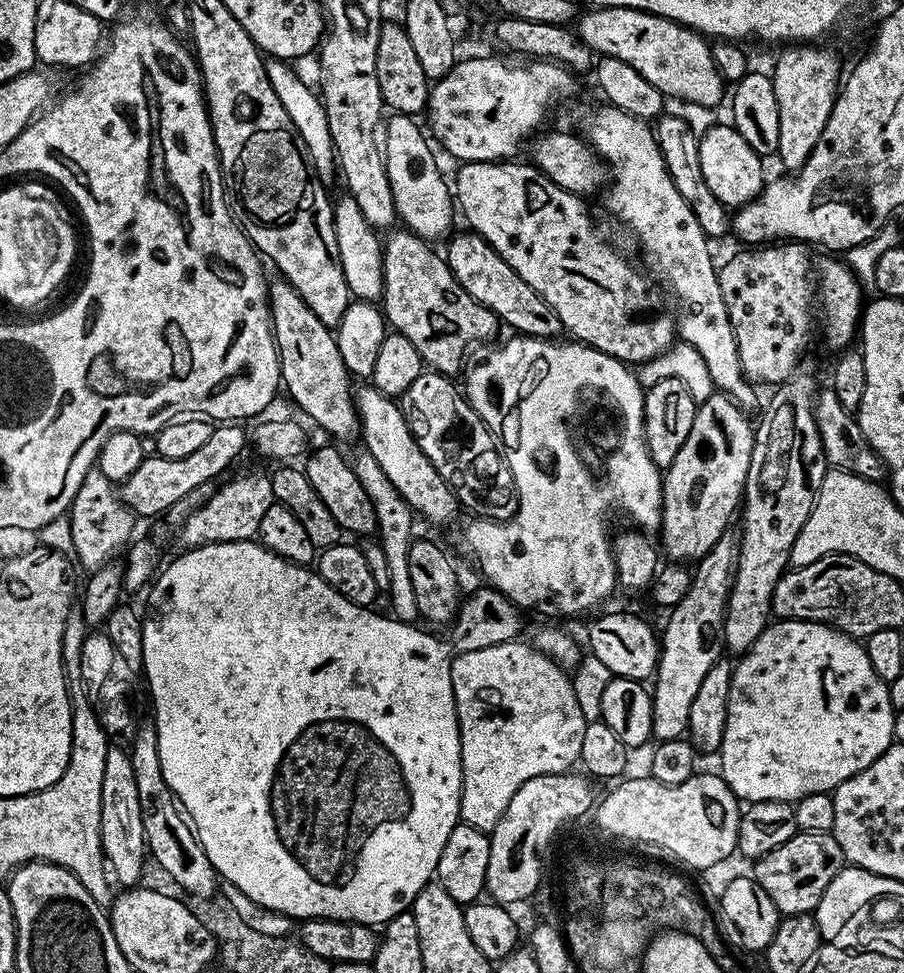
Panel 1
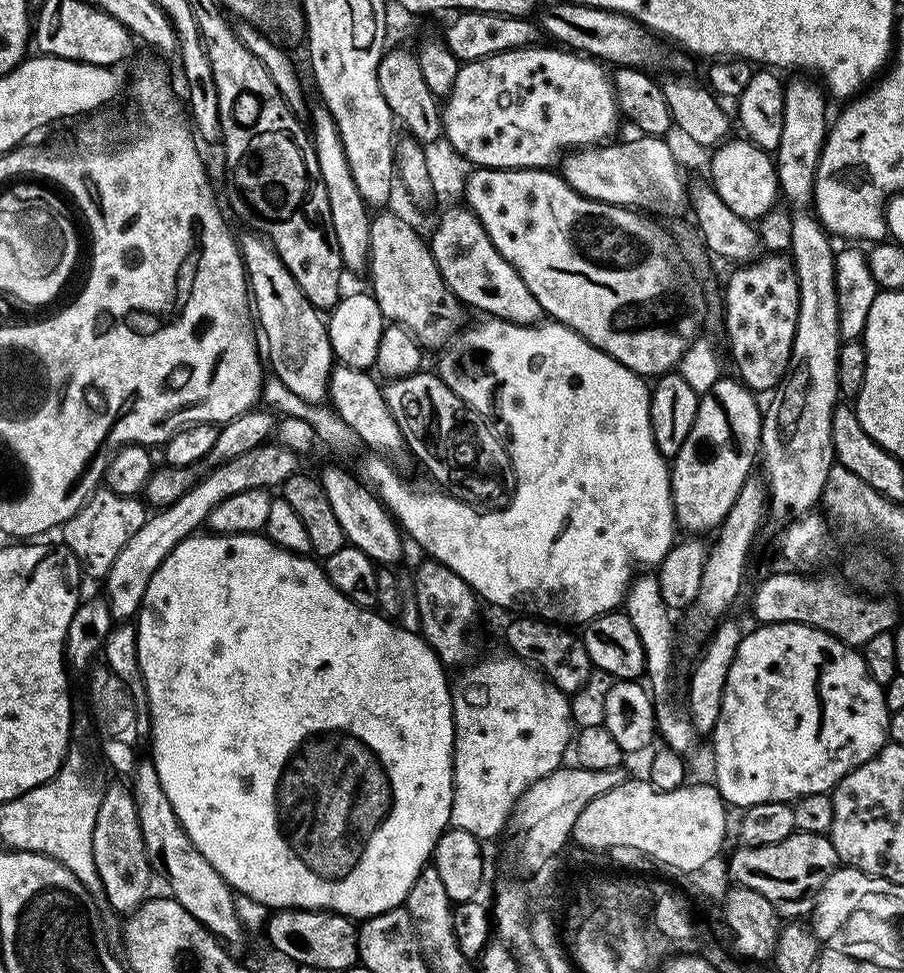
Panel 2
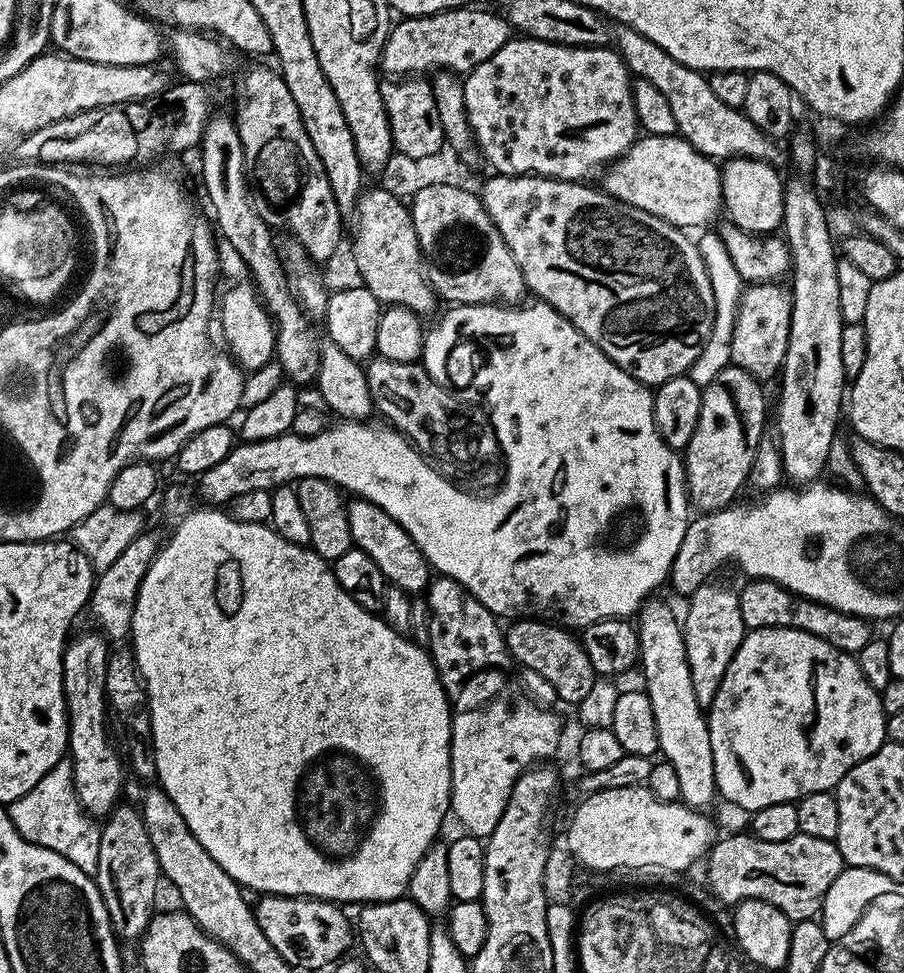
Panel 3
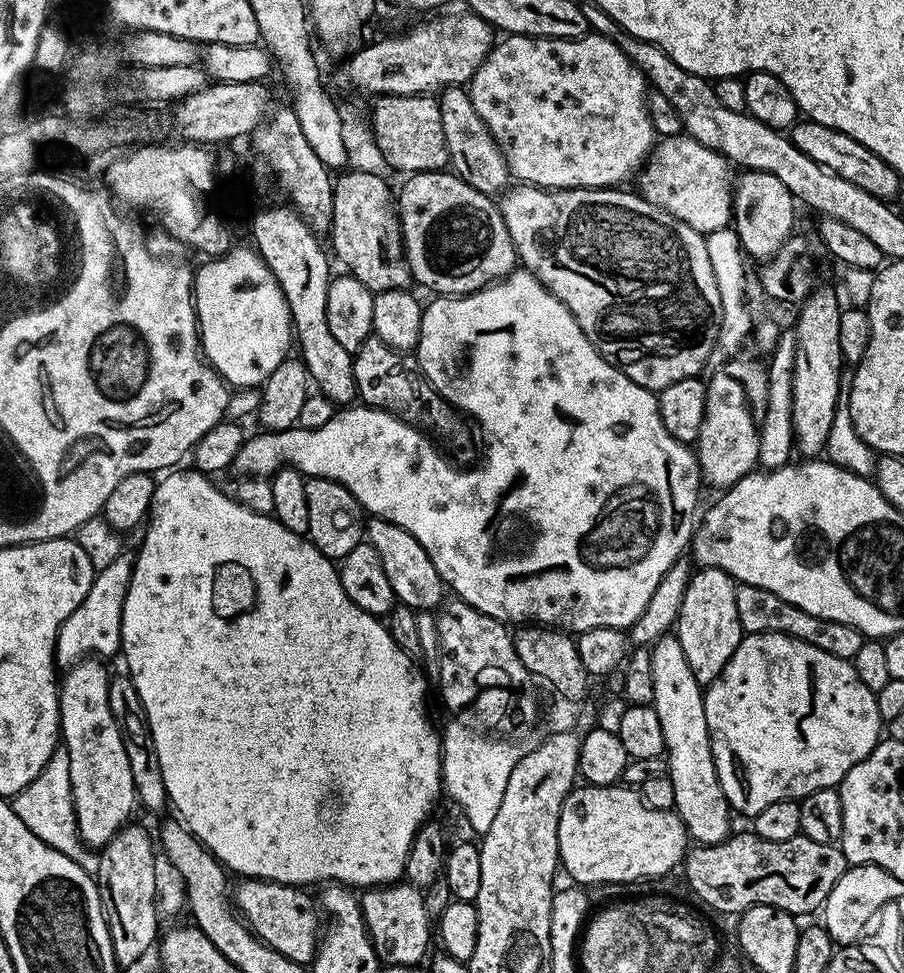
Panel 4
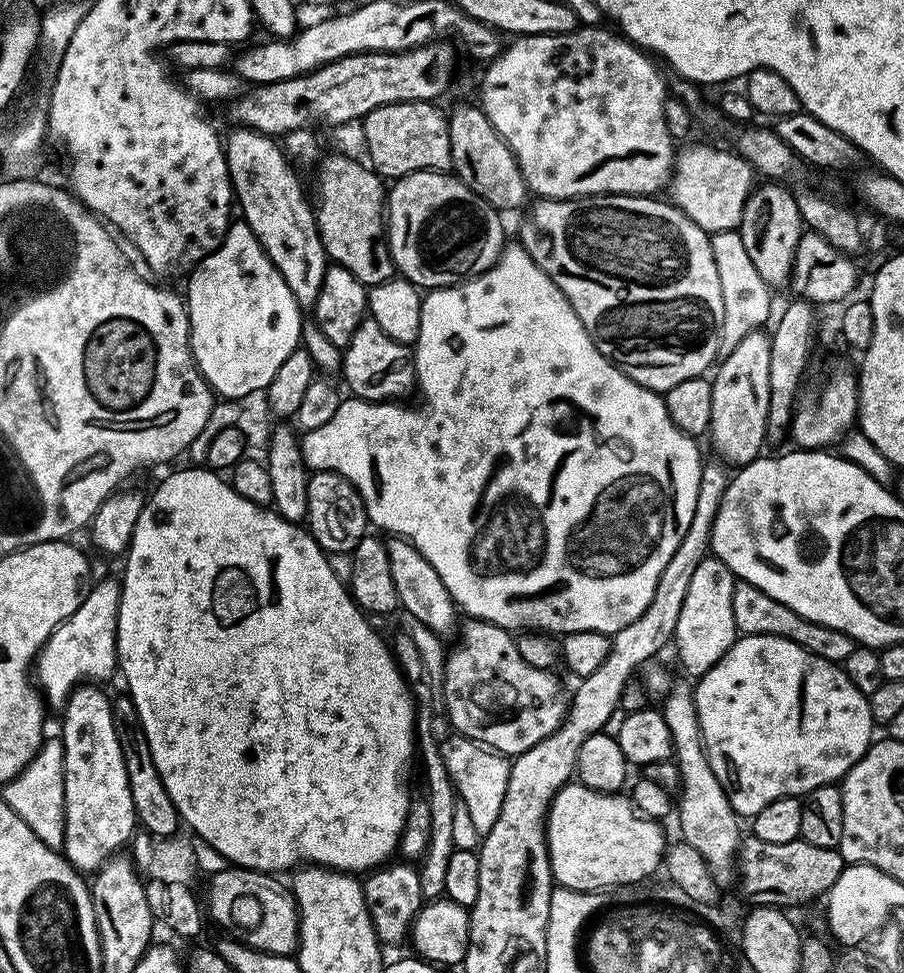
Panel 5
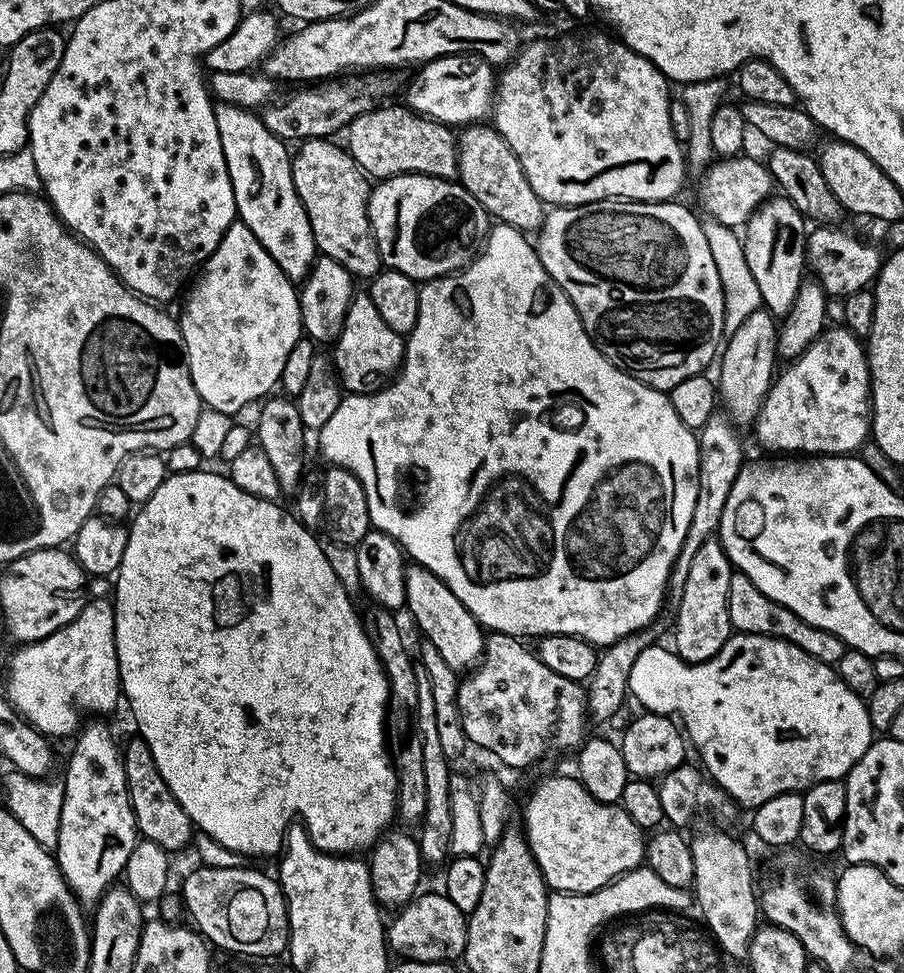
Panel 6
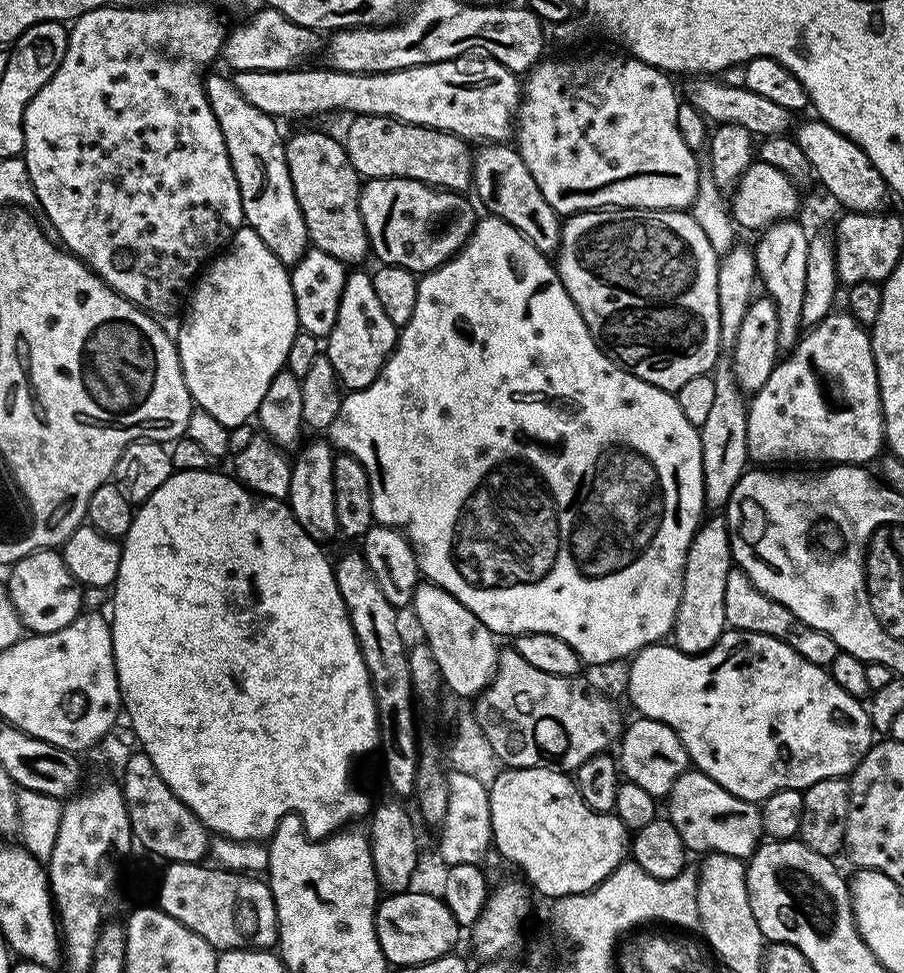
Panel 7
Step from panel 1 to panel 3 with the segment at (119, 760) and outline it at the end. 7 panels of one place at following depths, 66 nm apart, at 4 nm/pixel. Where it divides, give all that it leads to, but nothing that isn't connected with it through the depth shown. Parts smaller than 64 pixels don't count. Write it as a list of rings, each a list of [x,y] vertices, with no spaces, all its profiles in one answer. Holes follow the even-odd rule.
[[[128,802],[117,803],[100,828],[98,870],[94,877],[108,911],[108,921],[121,941],[139,941],[152,921],[156,883],[161,883],[160,863],[154,854],[143,815]],[[105,823],[105,824],[104,824]]]

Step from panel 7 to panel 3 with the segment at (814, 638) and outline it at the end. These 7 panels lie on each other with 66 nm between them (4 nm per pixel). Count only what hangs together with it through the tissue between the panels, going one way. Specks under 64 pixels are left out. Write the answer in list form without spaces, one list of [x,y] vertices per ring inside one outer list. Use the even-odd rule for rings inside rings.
[[[752,578],[747,583],[748,585],[738,592],[745,629],[797,628],[830,642],[838,650],[853,654],[860,652],[862,646],[866,646],[866,642],[873,639],[873,625],[860,616],[851,616],[842,610],[834,610],[825,604],[807,600],[805,596],[795,596],[790,590],[772,580]]]

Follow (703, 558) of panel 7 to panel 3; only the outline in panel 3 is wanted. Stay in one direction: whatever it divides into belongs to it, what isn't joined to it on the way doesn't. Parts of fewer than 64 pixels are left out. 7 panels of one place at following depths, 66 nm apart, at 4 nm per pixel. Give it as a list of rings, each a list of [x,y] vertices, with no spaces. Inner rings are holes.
[[[709,582],[694,590],[687,597],[688,613],[682,616],[686,658],[689,660],[691,681],[694,694],[701,706],[711,706],[714,694],[726,674],[726,666],[734,658],[738,646],[744,640],[746,629],[740,613],[740,598],[735,591],[731,592],[724,584]]]

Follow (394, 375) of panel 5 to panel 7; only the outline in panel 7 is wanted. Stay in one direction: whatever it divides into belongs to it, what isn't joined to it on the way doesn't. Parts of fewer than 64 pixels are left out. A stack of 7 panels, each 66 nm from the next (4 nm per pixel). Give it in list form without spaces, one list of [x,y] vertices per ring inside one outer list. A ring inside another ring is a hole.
[[[364,270],[348,272],[342,300],[338,302],[338,322],[334,322],[334,330],[330,330],[326,338],[326,353],[336,372],[337,381],[348,390],[365,388],[374,382],[374,378],[378,378],[388,355],[396,349],[398,335],[398,325],[386,318],[386,313],[378,303],[371,275],[367,271],[360,271]]]

